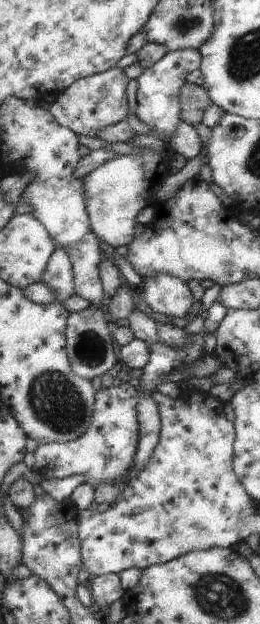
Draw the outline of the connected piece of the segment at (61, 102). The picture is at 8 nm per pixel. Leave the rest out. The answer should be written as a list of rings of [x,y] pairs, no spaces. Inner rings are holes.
[[[114,68],[78,79],[60,95],[46,98],[46,107],[61,125],[73,130],[77,135],[99,138],[98,134],[105,128],[122,122],[127,117],[128,106],[125,89],[127,89],[129,79],[123,70]]]

